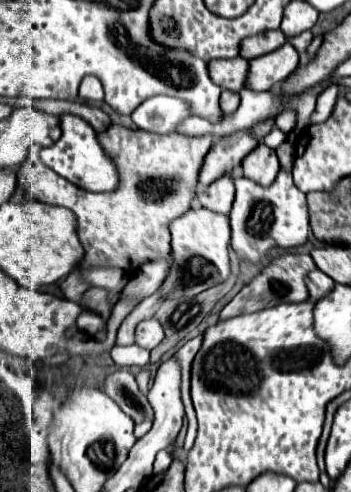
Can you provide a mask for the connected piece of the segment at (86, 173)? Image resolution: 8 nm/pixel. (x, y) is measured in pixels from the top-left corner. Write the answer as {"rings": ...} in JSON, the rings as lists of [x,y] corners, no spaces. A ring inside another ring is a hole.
{"rings":[[[71,113],[59,115],[59,127],[63,131],[63,137],[57,143],[53,143],[51,147],[43,147],[39,151],[41,163],[47,165],[49,169],[53,169],[55,173],[59,173],[61,177],[65,177],[67,181],[75,183],[81,189],[113,191],[119,183],[117,167],[115,167],[115,163],[111,163],[111,159],[99,147],[97,137],[95,137],[97,133],[93,131],[93,127],[85,119],[81,119],[79,115],[71,115]]]}

